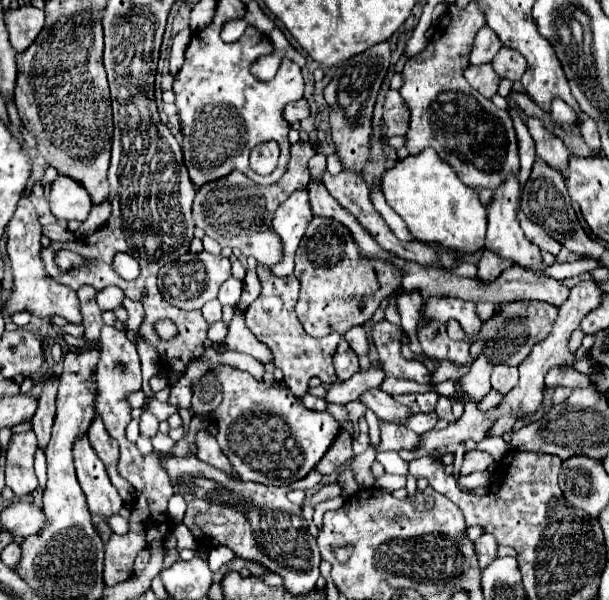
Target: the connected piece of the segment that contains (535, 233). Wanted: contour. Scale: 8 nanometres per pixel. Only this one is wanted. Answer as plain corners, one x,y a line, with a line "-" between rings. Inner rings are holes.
518,212
518,220
520,220
520,224
522,224
522,230
524,230
526,238
528,238
530,242
534,242
540,250
546,250
546,252
550,252
550,254
554,254
554,256
560,252
560,244
558,244
554,238
550,238
538,224
532,224
522,212

